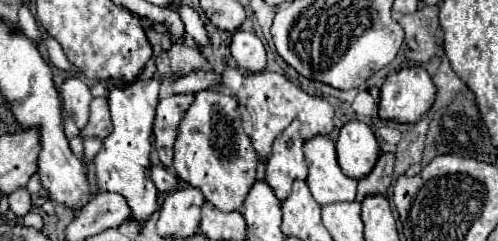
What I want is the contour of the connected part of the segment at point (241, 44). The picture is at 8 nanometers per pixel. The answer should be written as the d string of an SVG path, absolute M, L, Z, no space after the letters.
M237 30L233 36L233 42L231 42L231 54L233 54L237 66L243 70L249 70L249 72L261 72L267 64L265 46L259 40L259 36L253 32Z

